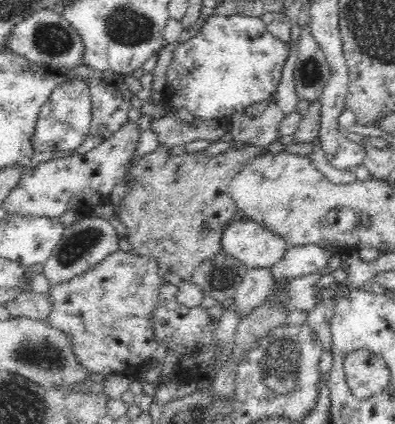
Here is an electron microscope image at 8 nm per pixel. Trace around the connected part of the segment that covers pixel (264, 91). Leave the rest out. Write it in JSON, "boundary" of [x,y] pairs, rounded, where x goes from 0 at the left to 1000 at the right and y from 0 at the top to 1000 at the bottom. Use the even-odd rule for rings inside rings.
{"boundary":[[[529,38],[514,66],[494,85],[453,104],[441,118],[438,137],[430,137],[433,151],[420,167],[423,222],[413,241],[413,274],[438,271],[448,259],[471,255],[499,283],[559,283],[580,290],[590,269],[615,269],[625,250],[661,238],[676,245],[699,241],[699,212],[732,111],[732,97],[696,90],[651,38]]]}

